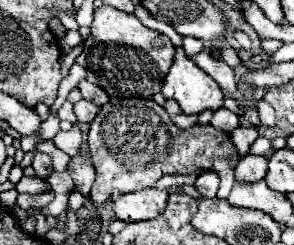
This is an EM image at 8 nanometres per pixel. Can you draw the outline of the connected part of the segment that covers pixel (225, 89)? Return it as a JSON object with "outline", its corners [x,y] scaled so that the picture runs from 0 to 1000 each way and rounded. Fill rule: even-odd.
{"outline":[[[684,204],[650,245],[745,343],[765,396],[803,408],[827,404],[827,384],[813,367],[799,318],[793,318],[793,278],[779,278],[759,245],[718,237],[718,220],[704,204]]]}

